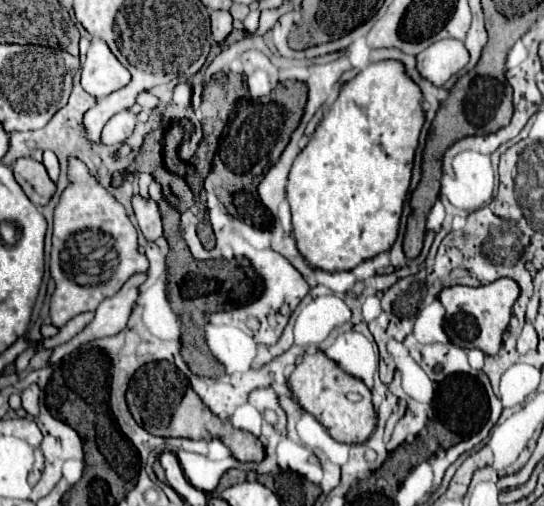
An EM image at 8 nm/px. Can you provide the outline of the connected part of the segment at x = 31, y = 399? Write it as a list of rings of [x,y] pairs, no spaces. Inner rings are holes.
[[[30,385],[28,389],[22,391],[22,407],[26,409],[26,413],[30,413],[32,417],[38,415],[38,385]]]

